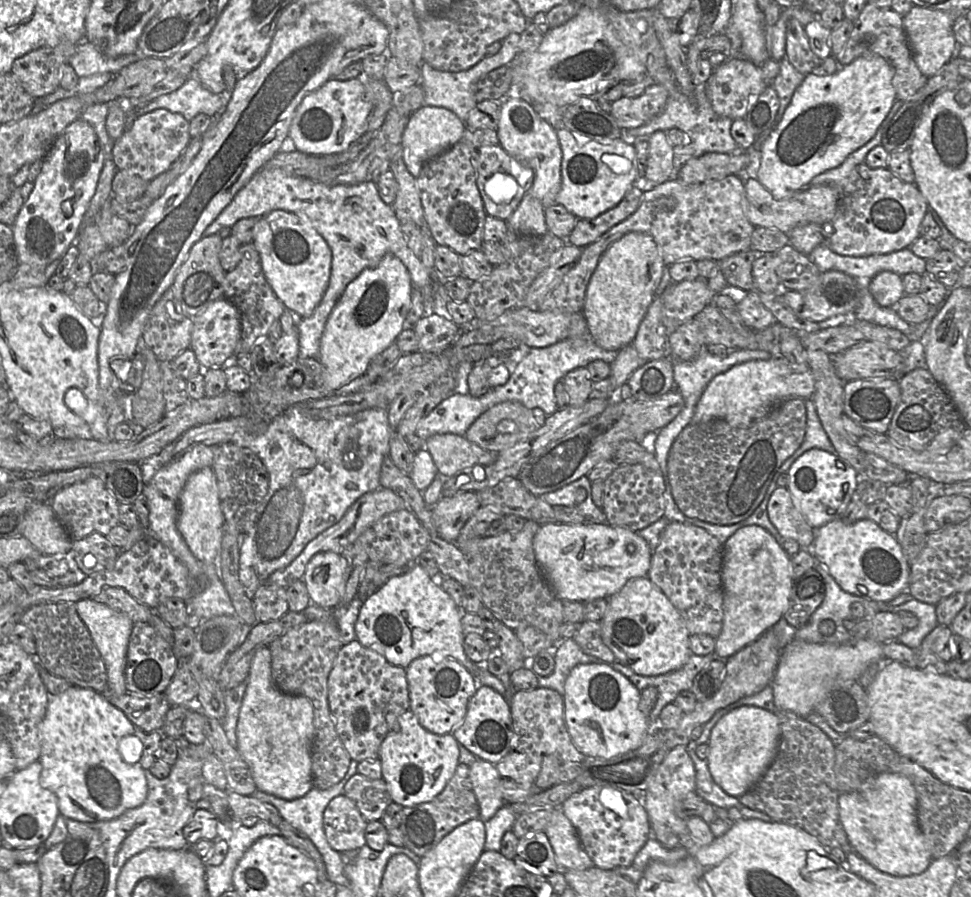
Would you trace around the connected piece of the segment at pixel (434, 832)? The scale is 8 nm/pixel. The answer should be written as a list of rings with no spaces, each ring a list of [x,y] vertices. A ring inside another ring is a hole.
[[[459,763],[454,775],[434,799],[414,806],[403,806],[399,829],[403,834],[404,846],[423,857],[456,827],[474,819],[480,819],[480,808],[473,792],[469,766]]]

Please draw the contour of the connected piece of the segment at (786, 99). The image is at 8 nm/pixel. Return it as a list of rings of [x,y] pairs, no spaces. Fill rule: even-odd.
[[[785,57],[779,61],[779,73],[773,79],[771,86],[776,90],[780,106],[775,117],[774,126],[778,125],[791,102],[795,90],[804,80],[805,75],[794,68]]]

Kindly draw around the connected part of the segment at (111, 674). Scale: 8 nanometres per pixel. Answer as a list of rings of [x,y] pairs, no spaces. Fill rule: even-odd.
[[[83,599],[76,603],[77,613],[87,627],[107,670],[108,688],[112,694],[127,694],[125,684],[125,666],[129,639],[134,627],[130,617],[122,612],[115,611],[105,604],[93,599]]]

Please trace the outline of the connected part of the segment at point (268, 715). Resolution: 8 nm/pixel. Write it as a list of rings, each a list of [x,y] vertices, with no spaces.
[[[269,646],[257,650],[237,723],[237,749],[248,763],[257,790],[293,800],[313,786],[313,705],[304,695],[288,694],[274,683]]]

